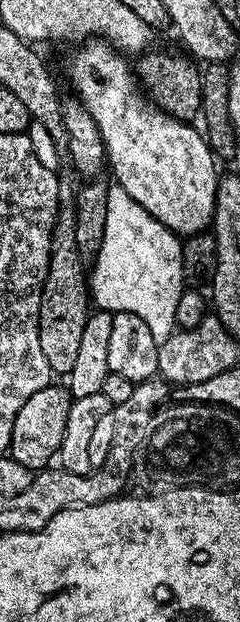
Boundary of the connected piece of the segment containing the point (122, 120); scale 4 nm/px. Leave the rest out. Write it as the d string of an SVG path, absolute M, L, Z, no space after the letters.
M90 40L86 43L87 46L70 62L70 78L78 89L75 90L76 97L88 108L92 120L96 120L96 128L106 145L109 173L114 173L113 181L122 186L130 198L136 199L152 217L160 220L160 224L164 224L175 235L203 233L214 220L220 177L220 170L214 167L216 159L210 151L210 145L199 131L197 134L193 130L195 127L191 123L181 122L148 100L131 63L129 66L125 62L127 59L110 42Z

